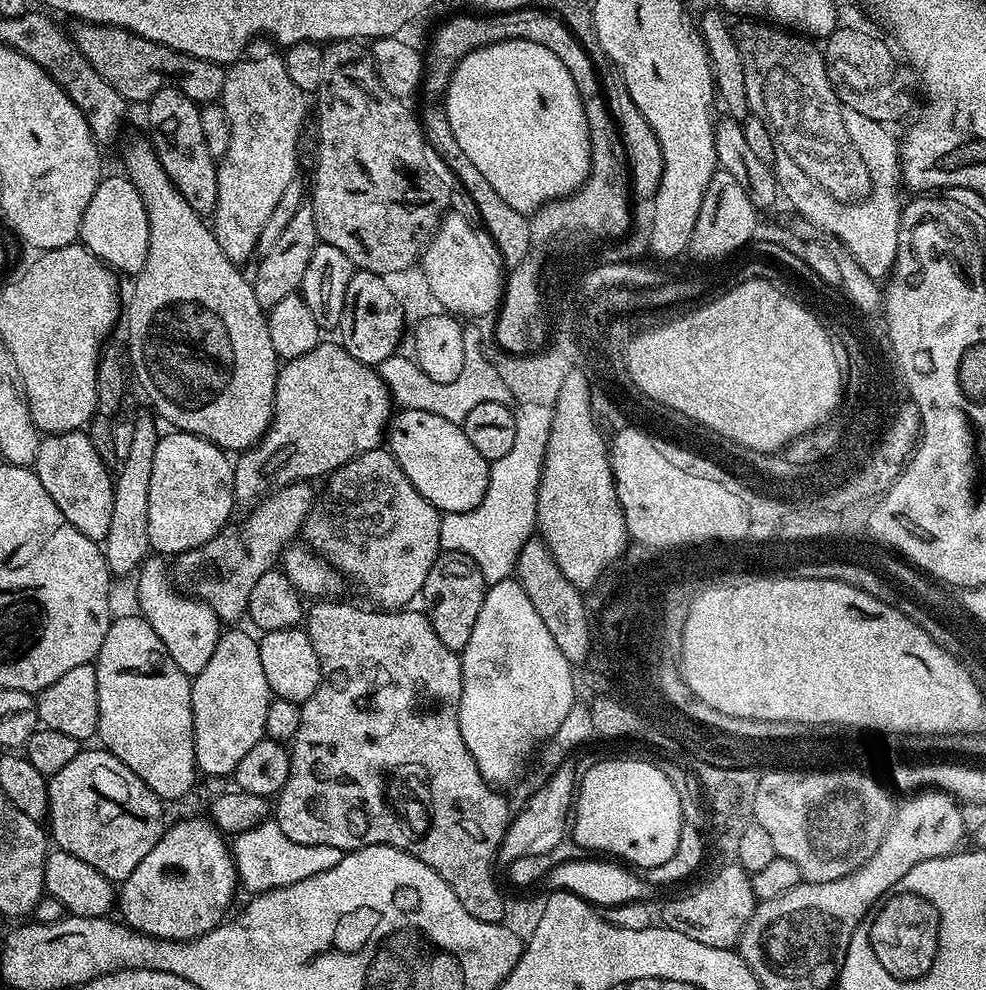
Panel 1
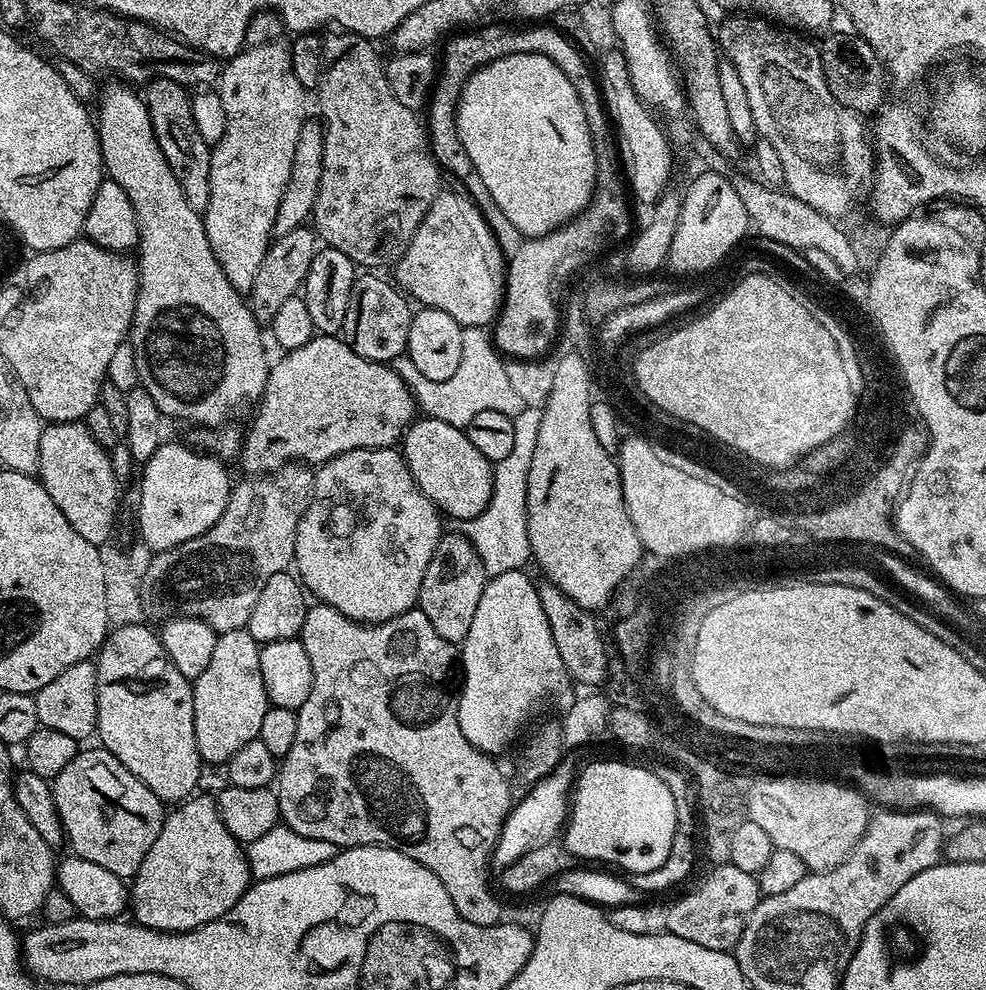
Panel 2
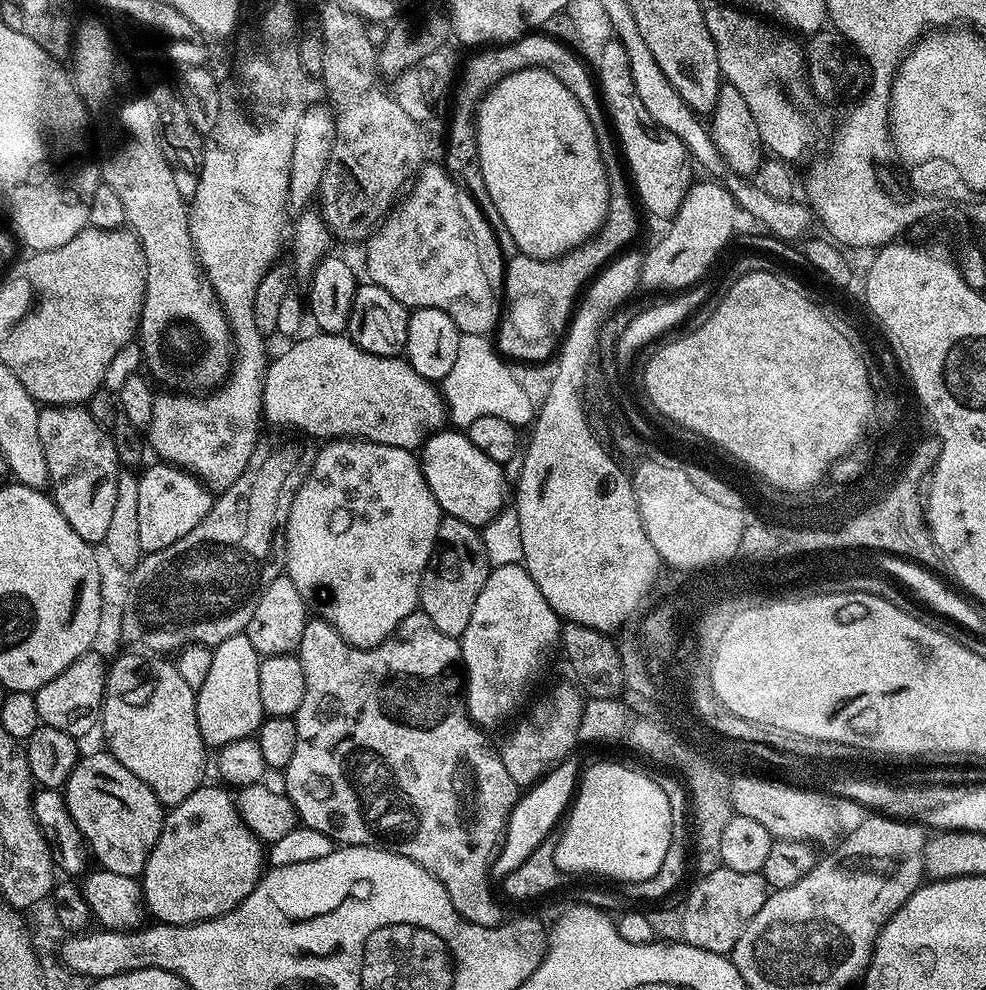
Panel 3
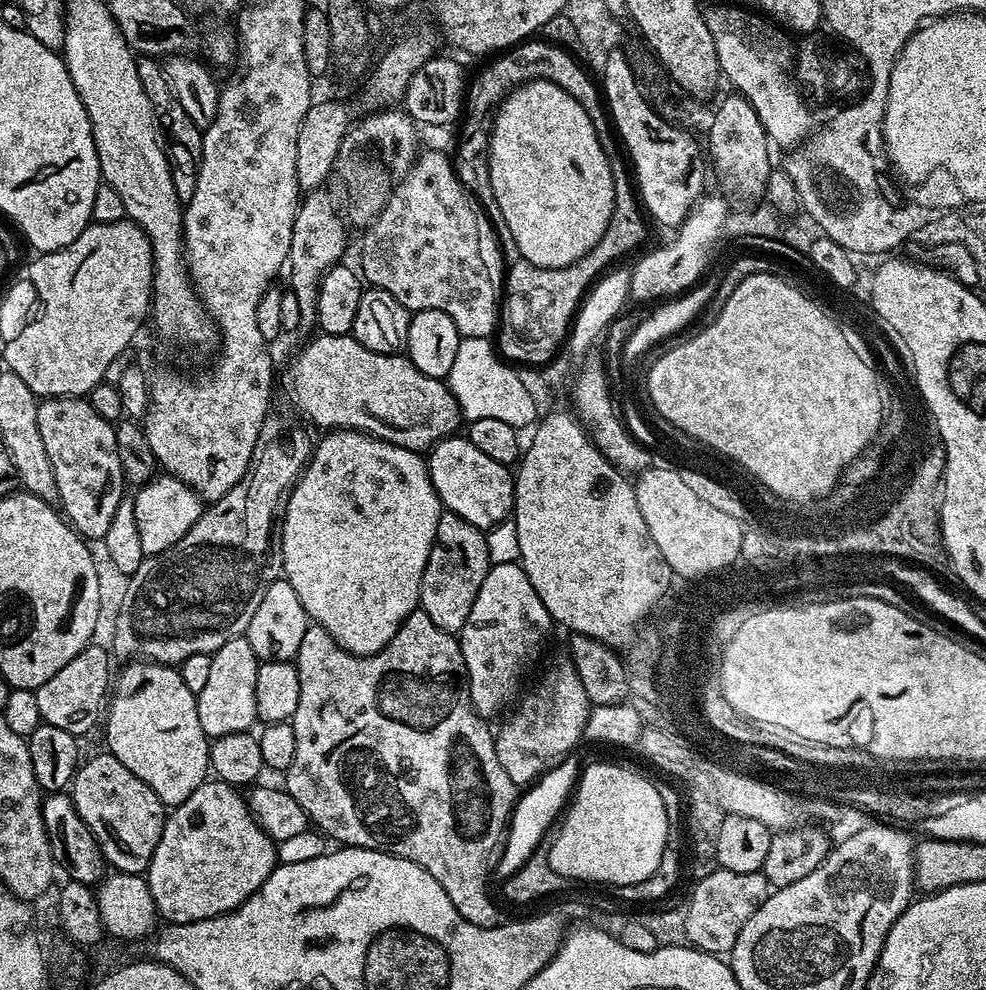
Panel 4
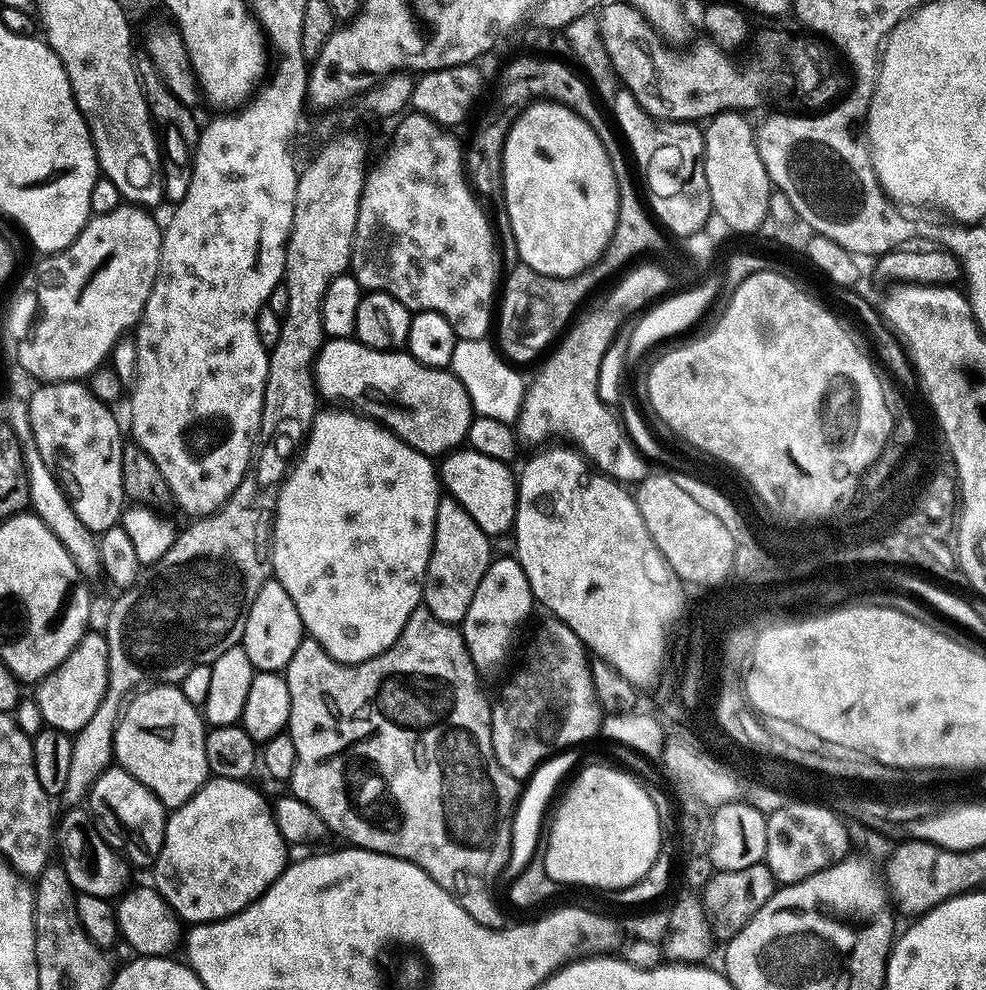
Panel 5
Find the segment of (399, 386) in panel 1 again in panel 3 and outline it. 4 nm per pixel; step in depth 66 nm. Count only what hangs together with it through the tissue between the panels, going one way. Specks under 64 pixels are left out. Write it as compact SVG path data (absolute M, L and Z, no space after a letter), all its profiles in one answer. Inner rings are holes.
M470 334L461 335L458 346L458 359L450 374L442 381L442 397L446 416L452 420L457 429L466 430L470 422L494 414L494 418L503 418L505 422L517 426L531 425L534 420L534 409L525 391L518 386L511 367L505 357L494 347L488 336ZM493 348L493 349L492 349ZM505 364L505 365L504 365Z

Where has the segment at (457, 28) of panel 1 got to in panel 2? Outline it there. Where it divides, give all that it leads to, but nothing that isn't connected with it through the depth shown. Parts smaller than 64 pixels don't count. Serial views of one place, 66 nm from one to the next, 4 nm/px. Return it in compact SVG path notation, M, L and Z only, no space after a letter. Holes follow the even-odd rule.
M532 22L524 26L524 29L511 28L508 24L488 24L485 28L473 27L468 30L473 30L473 32L468 32L465 36L453 35L443 45L443 48L445 47L444 54L439 57L438 72L448 72L448 64L468 64L468 68L474 73L498 58L506 58L510 54L519 52L542 54L546 58L550 58L554 62L554 66L559 66L560 60L586 59L585 53L560 28L559 30L551 28L548 24L551 23Z

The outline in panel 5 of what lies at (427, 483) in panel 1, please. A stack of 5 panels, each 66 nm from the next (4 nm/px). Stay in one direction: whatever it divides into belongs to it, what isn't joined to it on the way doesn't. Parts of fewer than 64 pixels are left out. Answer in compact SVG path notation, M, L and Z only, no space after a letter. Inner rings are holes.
M453 450L447 453L438 464L438 476L447 495L453 496L464 507L466 514L470 514L470 518L474 518L474 522L478 522L480 529L490 538L497 538L496 536L502 535L503 532L511 533L516 522L518 480L512 470L507 464L498 462L494 458L486 458L486 454L478 454L471 450Z

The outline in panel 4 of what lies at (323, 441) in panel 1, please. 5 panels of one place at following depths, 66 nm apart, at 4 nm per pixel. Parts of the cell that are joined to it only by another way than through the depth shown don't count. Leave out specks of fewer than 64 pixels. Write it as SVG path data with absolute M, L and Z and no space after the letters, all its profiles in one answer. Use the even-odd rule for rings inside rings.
M350 334L317 337L293 358L284 392L298 411L305 412L318 427L324 428L320 430L340 425L368 432L376 420L381 420L384 424L374 429L376 439L403 448L428 450L459 429L456 427L462 424L460 407L447 383L422 374L407 355L371 352Z

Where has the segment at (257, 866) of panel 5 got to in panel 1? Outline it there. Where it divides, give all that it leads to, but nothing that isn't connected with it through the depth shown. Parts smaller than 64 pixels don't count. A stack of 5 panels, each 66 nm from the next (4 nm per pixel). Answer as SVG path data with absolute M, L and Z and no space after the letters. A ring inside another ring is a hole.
M211 819L204 820L180 820L176 825L165 827L164 832L158 838L158 842L154 846L154 850L150 850L150 854L146 854L146 858L142 858L142 862L138 862L134 874L130 874L130 878L122 881L118 888L118 912L122 915L123 923L134 929L135 932L141 932L147 936L153 936L159 940L193 940L202 934L206 934L210 930L214 930L229 915L228 907L232 904L232 899L236 896L236 888L238 889L238 877L236 875L236 864L232 861L232 849L229 841L226 839L225 833L221 832Z

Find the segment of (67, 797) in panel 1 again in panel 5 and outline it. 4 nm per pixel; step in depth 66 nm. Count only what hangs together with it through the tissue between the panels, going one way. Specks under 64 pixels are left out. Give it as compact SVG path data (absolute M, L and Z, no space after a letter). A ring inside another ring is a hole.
M110 766L92 783L86 804L93 817L101 816L106 823L117 824L124 831L123 851L133 865L144 864L147 860L148 863L156 861L162 850L169 813L164 803L149 788L142 786L138 778L134 778L122 767Z

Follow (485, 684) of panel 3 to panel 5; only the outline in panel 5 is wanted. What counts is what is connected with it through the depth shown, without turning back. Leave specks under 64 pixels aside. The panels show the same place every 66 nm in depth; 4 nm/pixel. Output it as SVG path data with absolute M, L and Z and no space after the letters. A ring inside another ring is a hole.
M493 559L486 574L482 574L482 582L478 582L474 602L470 602L470 610L466 610L466 618L462 625L464 641L477 672L496 672L503 666L504 659L511 654L512 643L515 642L520 627L527 622L532 608L534 609L534 601L530 582L519 560Z

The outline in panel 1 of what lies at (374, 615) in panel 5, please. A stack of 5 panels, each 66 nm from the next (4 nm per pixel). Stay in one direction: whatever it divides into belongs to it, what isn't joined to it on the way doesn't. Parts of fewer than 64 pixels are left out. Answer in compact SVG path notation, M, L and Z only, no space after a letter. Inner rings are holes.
M384 446L355 456L353 460L331 472L326 483L328 485L325 486L324 493L321 496L319 493L312 511L304 520L302 536L307 547L316 555L324 557L345 577L353 576L354 579L360 580L365 594L373 600L373 605L384 610L400 610L411 605L408 603L423 593L426 574L430 574L430 566L434 566L437 556L442 551L440 509L434 507L426 498L422 498L418 490L414 490L402 466L398 466L392 453Z

